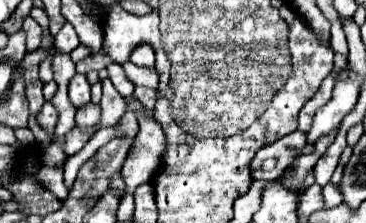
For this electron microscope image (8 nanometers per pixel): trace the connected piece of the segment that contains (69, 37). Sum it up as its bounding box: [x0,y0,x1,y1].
[54,23,80,53]

